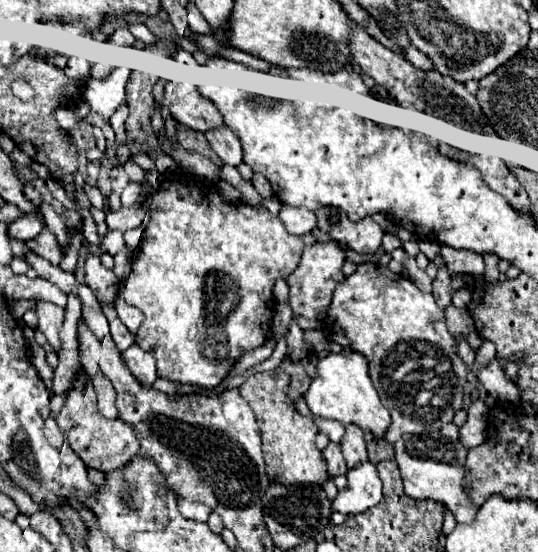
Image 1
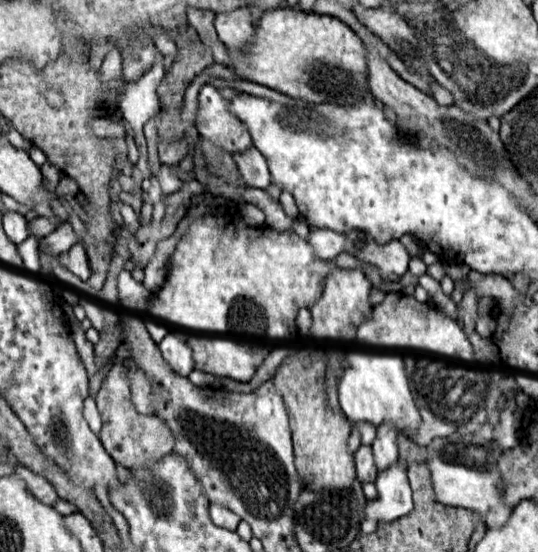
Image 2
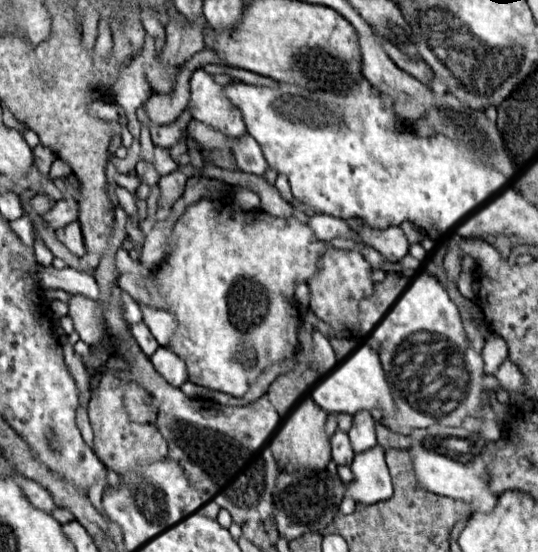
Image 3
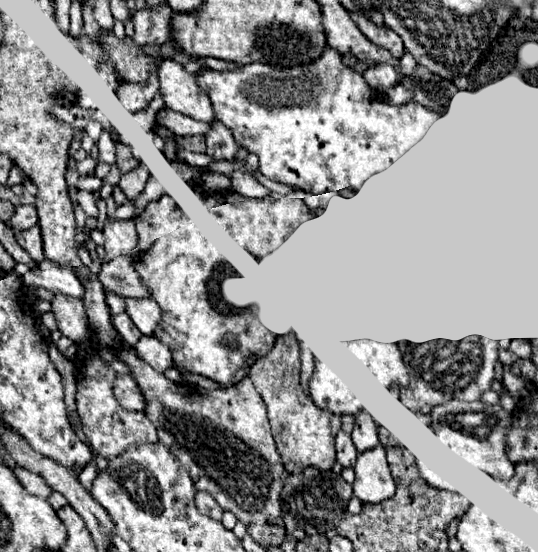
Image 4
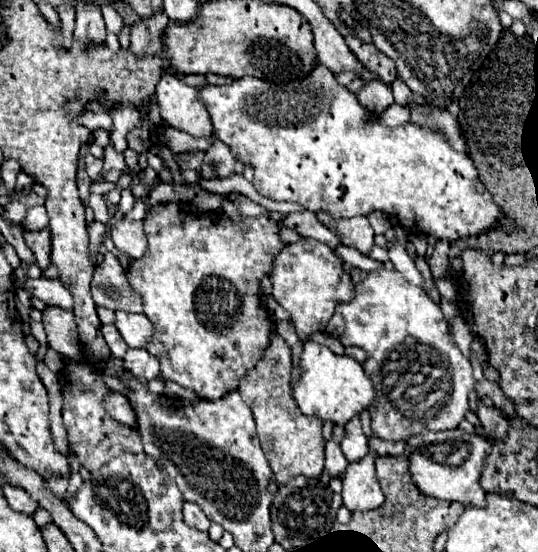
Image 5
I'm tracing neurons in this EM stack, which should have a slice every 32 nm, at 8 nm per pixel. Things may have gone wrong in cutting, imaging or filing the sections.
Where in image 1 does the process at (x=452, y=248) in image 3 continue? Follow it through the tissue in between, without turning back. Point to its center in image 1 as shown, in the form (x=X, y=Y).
(x=442, y=291)

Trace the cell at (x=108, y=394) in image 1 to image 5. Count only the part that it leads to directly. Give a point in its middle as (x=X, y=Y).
(x=119, y=407)

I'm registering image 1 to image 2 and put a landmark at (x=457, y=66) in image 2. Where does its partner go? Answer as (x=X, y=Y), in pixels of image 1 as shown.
(x=434, y=32)

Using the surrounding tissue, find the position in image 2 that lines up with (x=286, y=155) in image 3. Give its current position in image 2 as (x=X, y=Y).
(x=291, y=168)

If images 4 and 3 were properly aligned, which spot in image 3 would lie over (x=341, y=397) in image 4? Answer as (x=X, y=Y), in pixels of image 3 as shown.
(x=342, y=394)

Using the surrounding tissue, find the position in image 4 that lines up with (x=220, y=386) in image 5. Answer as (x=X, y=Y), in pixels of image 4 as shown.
(x=233, y=374)

